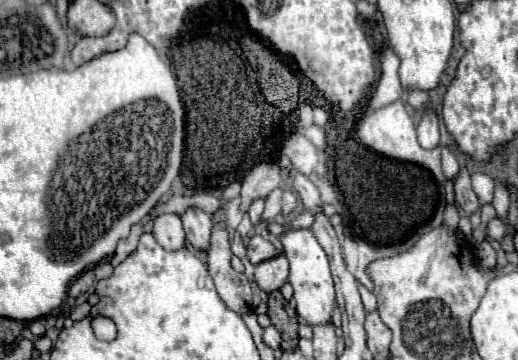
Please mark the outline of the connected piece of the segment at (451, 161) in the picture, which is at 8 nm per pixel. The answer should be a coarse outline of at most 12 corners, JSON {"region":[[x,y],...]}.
{"region":[[443,147],[443,173],[455,181],[461,167],[451,147]]}

